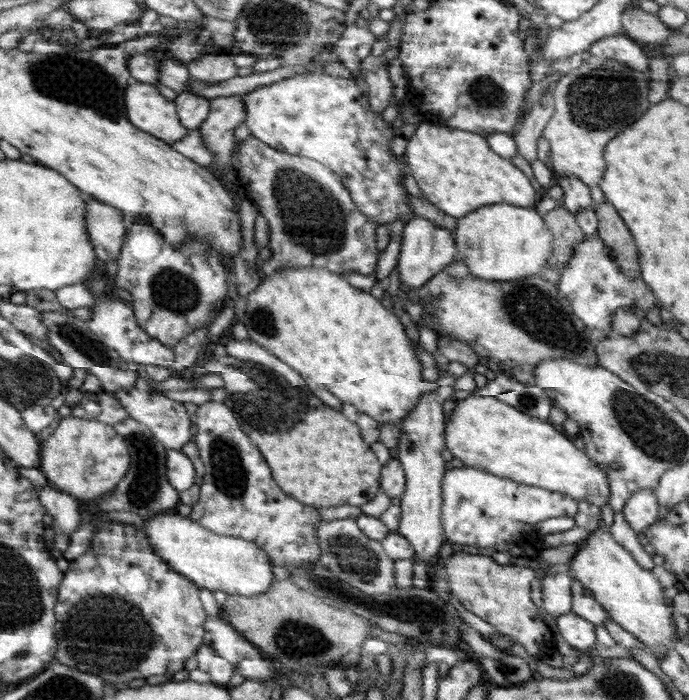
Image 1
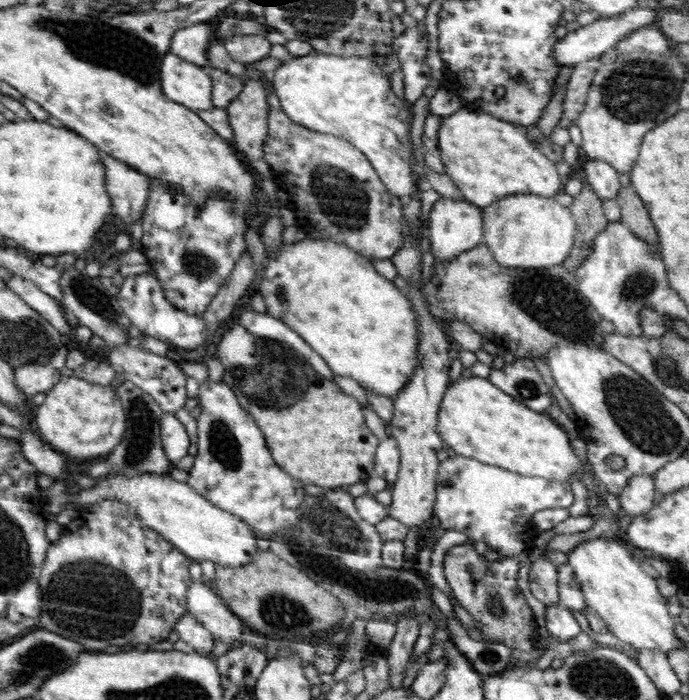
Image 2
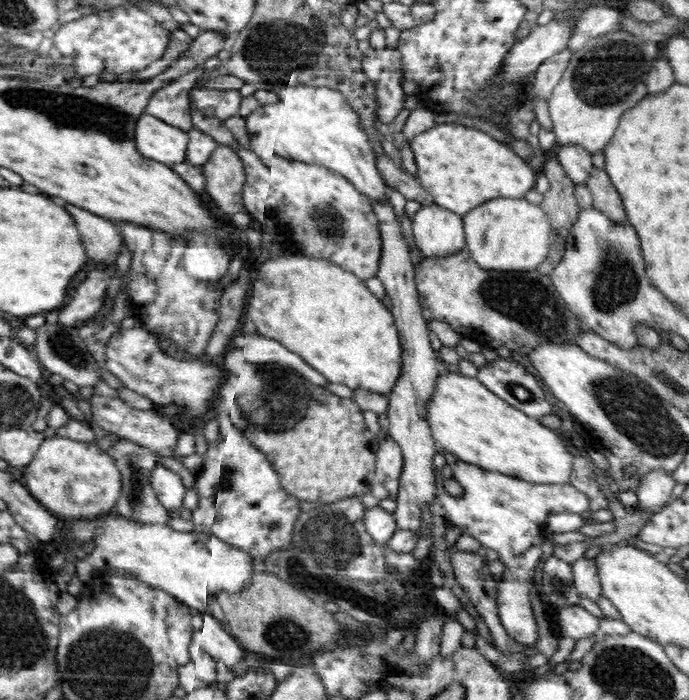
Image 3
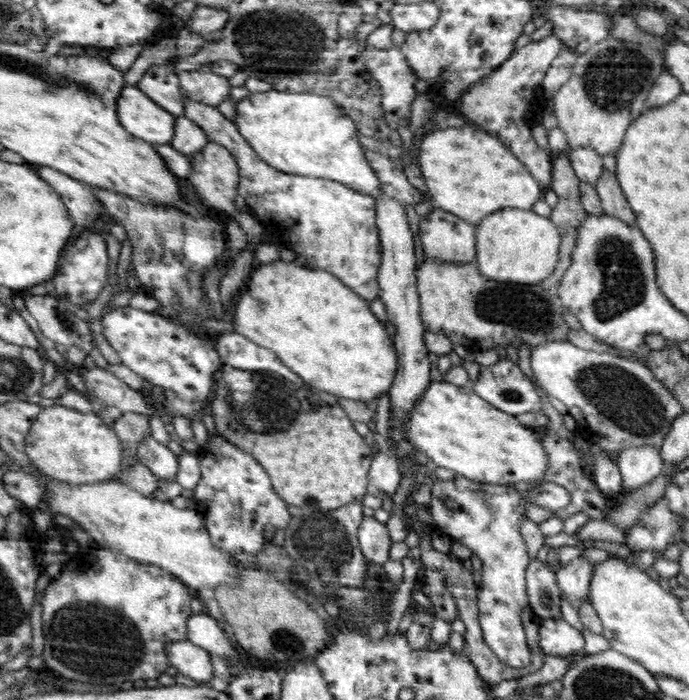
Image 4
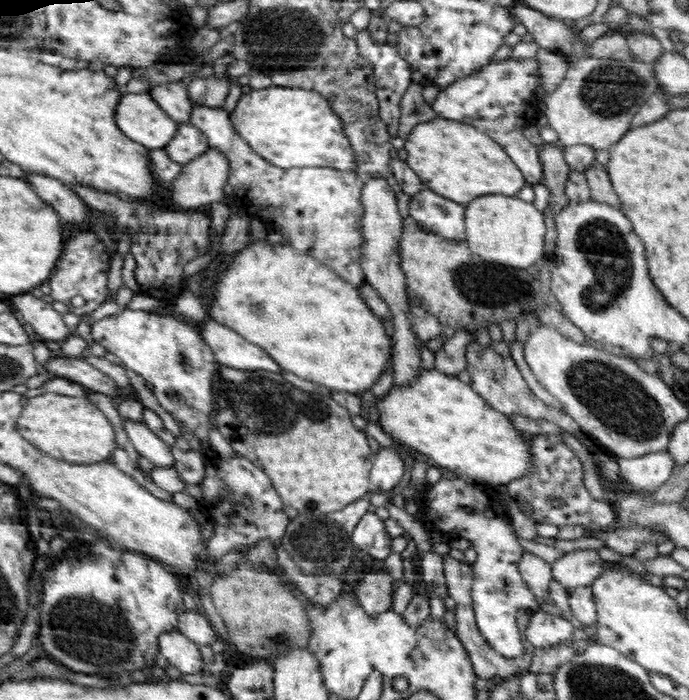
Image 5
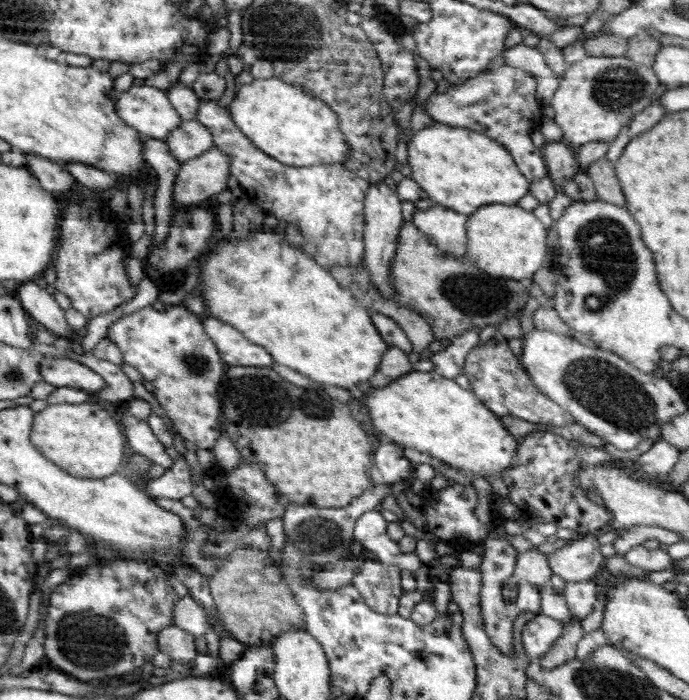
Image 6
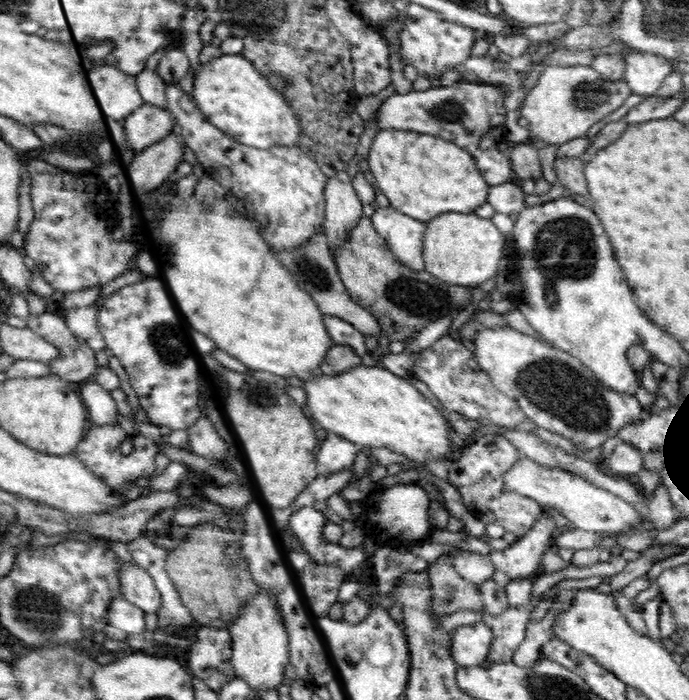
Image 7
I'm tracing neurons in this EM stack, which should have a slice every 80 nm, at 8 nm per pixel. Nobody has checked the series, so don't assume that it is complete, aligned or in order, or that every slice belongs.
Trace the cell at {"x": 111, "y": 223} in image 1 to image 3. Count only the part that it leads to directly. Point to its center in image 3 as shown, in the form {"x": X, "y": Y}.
{"x": 102, "y": 239}

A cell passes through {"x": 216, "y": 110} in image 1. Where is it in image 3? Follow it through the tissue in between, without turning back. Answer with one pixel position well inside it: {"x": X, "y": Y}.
{"x": 225, "y": 174}

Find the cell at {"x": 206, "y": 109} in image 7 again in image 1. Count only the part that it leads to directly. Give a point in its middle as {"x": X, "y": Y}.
{"x": 324, "y": 117}

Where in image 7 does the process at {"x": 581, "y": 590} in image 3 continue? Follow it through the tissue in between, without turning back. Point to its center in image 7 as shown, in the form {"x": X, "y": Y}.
{"x": 522, "y": 559}

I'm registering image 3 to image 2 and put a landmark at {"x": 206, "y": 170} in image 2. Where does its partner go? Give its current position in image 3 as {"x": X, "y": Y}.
{"x": 189, "y": 220}

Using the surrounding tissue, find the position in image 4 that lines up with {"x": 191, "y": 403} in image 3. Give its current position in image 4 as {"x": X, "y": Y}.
{"x": 187, "y": 384}

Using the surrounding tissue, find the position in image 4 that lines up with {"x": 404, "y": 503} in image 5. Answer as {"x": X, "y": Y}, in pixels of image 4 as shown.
{"x": 405, "y": 506}

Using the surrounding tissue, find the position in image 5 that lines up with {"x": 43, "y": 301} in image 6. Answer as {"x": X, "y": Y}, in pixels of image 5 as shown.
{"x": 36, "y": 305}

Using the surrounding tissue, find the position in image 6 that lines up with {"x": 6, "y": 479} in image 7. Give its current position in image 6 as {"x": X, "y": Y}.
{"x": 50, "y": 504}

